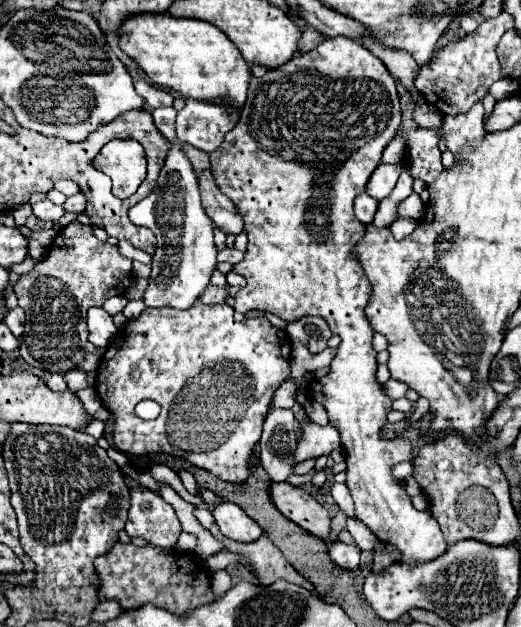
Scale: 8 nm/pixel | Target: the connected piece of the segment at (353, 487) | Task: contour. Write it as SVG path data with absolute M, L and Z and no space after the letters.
M332 37L326 39L324 43L320 43L316 49L308 51L308 53L298 53L294 55L286 65L278 67L278 69L272 69L268 71L264 77L252 77L250 81L250 89L248 89L248 99L246 99L246 105L242 107L240 111L240 119L236 123L236 127L226 133L222 145L210 153L210 163L212 163L212 175L214 175L214 181L218 183L220 189L224 189L224 195L228 195L238 213L242 215L244 219L244 229L248 233L248 253L244 255L244 259L240 263L234 265L234 271L244 275L246 277L246 287L238 289L236 297L234 297L234 309L240 311L240 313L246 313L246 311L254 311L254 309L260 309L260 311L268 311L268 313L274 313L278 315L280 319L284 321L292 321L292 319L298 319L300 315L312 315L312 311L316 311L320 317L324 317L332 329L332 333L340 335L340 345L338 345L338 351L336 351L336 357L330 365L330 373L322 379L314 379L312 385L308 387L308 393L310 397L314 397L316 401L320 401L324 405L324 409L328 411L328 419L330 423L340 431L340 439L342 439L342 447L346 451L346 485L352 493L352 499L354 499L354 515L356 519L360 519L362 523L366 523L374 535L384 541L384 543L390 543L394 545L400 553L402 553L402 561L404 563L410 563L410 565L418 565L422 561L432 561L436 557L440 557L442 553L446 553L446 541L440 533L440 527L436 521L432 521L432 515L430 511L418 511L412 501L410 501L410 495L406 493L402 481L394 479L392 477L392 467L396 463L402 463L402 461L412 461L412 445L410 441L406 441L404 437L396 437L396 439L382 439L380 435L380 429L382 425L386 423L386 415L388 411L392 409L392 399L384 393L382 385L378 383L376 379L376 351L372 349L372 337L374 337L374 331L372 331L372 325L368 323L366 319L366 305L372 297L372 285L368 283L368 279L364 277L364 269L360 265L360 261L356 259L356 245L364 239L364 233L366 233L366 225L360 223L352 211L352 203L356 199L358 193L362 193L366 189L366 183L370 179L370 175L374 173L374 169L380 165L382 161L382 151L388 147L388 143L396 137L398 129L400 129L400 123L402 123L402 107L400 107L400 95L396 91L396 83L392 79L392 75L388 73L386 65L372 53L368 51L364 45L356 43L354 39L348 39L348 37Z

